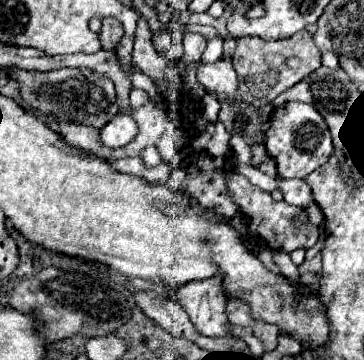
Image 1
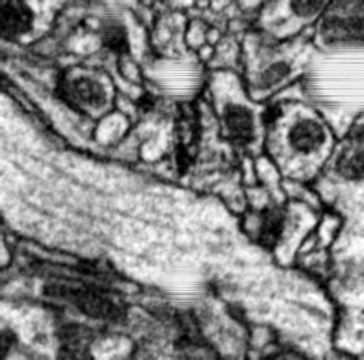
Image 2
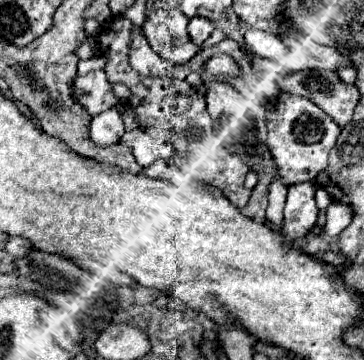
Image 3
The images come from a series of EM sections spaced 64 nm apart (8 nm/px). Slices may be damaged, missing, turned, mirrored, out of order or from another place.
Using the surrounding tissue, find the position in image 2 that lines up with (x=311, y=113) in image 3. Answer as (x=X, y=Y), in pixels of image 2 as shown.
(x=308, y=117)

